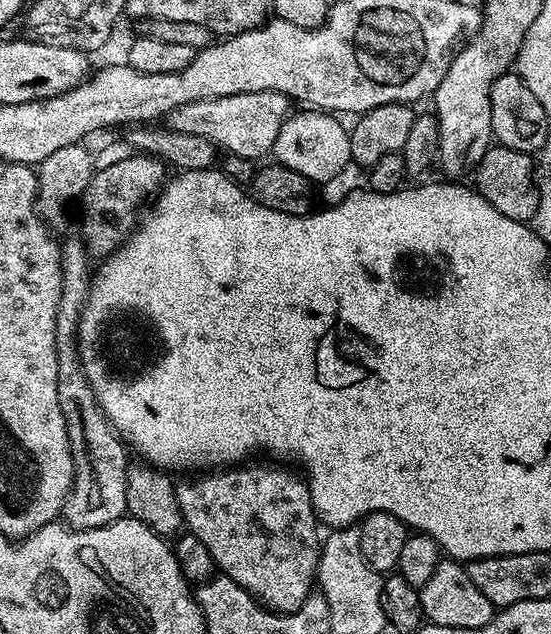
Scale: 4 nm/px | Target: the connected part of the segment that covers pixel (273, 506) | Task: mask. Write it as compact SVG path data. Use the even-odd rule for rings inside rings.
M248 466L216 469L201 474L204 475L201 479L181 482L176 488L176 496L184 527L198 537L206 549L210 549L210 557L214 557L223 575L238 581L238 585L260 600L265 608L277 613L299 611L308 596L313 594L316 570L320 564L322 531L319 531L316 510L312 508L312 495L308 492L307 482L299 474L296 476L280 467Z

